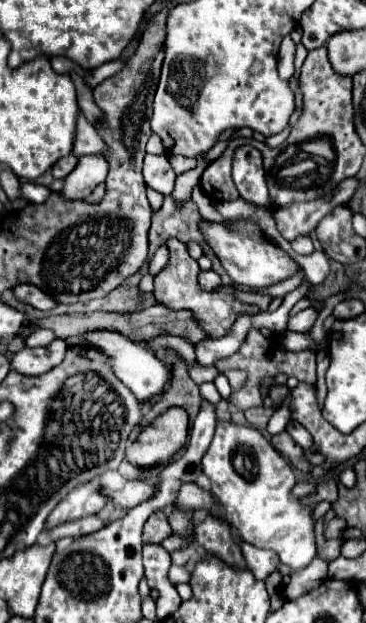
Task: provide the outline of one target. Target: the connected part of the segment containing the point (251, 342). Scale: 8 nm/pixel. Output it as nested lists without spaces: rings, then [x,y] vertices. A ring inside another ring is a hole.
[[[251,330],[247,334],[245,342],[241,344],[241,348],[231,358],[225,358],[225,360],[217,362],[215,366],[221,372],[223,370],[243,370],[243,372],[247,372],[245,386],[239,390],[239,394],[233,394],[233,400],[231,400],[231,404],[237,406],[239,410],[247,410],[247,408],[255,408],[255,406],[263,404],[261,394],[259,394],[259,382],[261,382],[263,376],[277,376],[277,374],[285,372],[287,376],[297,376],[297,380],[303,380],[303,382],[309,382],[309,384],[315,384],[315,380],[317,380],[317,374],[315,374],[315,352],[313,350],[287,352],[287,350],[275,348],[275,340],[265,338],[259,330]]]

